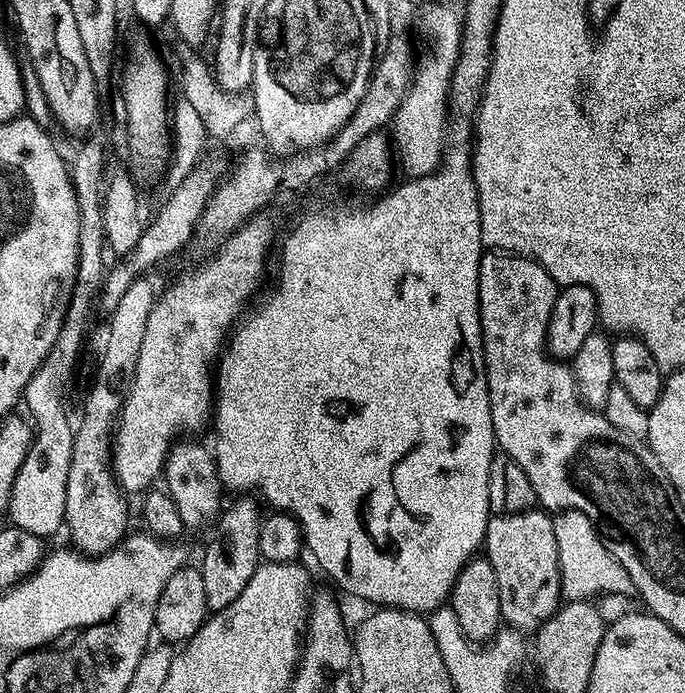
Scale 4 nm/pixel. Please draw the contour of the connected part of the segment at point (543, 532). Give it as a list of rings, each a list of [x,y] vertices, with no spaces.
[[[529,510],[518,514],[496,514],[486,526],[483,555],[488,557],[490,566],[494,566],[494,575],[498,578],[498,602],[502,602],[501,621],[507,627],[521,634],[532,634],[553,615],[562,604],[560,591],[560,563],[558,562],[558,542],[554,538],[553,517],[544,510]]]

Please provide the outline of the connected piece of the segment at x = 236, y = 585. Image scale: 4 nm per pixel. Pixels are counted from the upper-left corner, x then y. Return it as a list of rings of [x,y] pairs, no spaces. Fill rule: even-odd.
[[[236,498],[232,505],[221,511],[214,527],[212,537],[204,548],[204,561],[198,564],[202,574],[202,583],[206,586],[206,602],[209,613],[222,611],[242,590],[246,582],[256,573],[262,559],[259,552],[259,530],[262,521],[261,505],[252,498]]]

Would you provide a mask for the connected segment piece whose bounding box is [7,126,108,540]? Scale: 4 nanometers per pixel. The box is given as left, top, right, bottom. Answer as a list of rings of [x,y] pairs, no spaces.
[[[97,126],[83,140],[85,141],[77,150],[69,167],[69,176],[75,188],[80,216],[78,274],[71,290],[63,325],[59,328],[58,338],[50,354],[43,360],[42,366],[24,387],[22,402],[32,414],[30,418],[34,427],[34,439],[31,450],[27,452],[18,474],[15,475],[7,511],[9,523],[13,527],[26,530],[27,533],[43,540],[54,535],[59,529],[61,531],[65,525],[66,485],[69,482],[70,461],[73,458],[75,427],[68,418],[64,400],[76,370],[92,304],[94,308],[106,273],[102,205],[108,132],[103,126]]]

